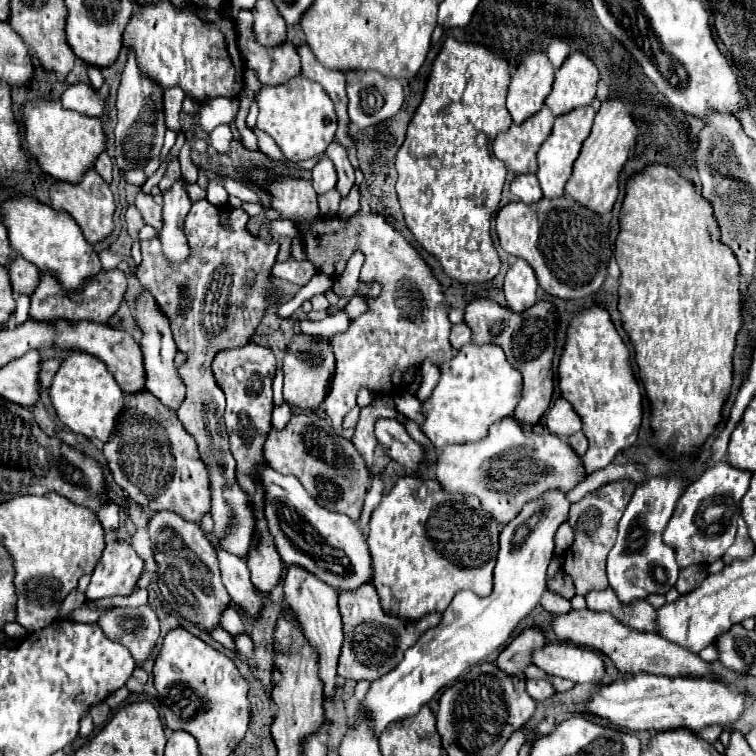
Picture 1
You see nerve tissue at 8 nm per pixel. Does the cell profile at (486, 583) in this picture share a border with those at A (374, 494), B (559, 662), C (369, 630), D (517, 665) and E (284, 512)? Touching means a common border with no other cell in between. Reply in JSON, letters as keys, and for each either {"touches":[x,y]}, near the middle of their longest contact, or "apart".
{"A":{"touches":[372,512]},"B":"apart","C":{"touches":[397,615]},"D":"apart","E":{"touches":[370,556]}}

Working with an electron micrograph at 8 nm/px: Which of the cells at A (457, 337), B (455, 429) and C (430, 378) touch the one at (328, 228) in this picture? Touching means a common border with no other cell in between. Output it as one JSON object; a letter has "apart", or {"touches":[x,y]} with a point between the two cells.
{"A":{"touches":[449,339]},"B":{"touches":[449,361]},"C":{"touches":[431,362]}}

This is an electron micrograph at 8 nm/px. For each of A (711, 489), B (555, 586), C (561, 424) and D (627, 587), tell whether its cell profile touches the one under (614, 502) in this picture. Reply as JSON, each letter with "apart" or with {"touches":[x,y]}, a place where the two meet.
{"A":"apart","B":{"touches":[571,578]},"C":"apart","D":{"touches":[615,536]}}

